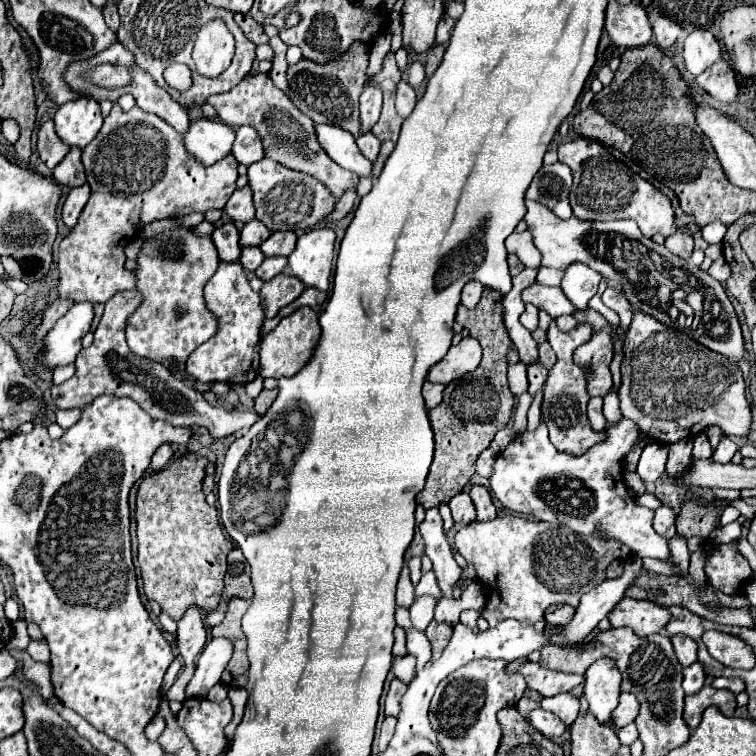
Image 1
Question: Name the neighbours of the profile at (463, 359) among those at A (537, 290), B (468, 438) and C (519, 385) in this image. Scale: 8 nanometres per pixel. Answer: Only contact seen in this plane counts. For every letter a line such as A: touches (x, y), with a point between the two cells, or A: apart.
A: apart
B: touches (477, 365)
C: apart

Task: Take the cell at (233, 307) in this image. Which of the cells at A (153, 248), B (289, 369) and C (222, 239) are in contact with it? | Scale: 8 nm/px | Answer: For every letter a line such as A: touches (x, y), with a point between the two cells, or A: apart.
A: touches (208, 311)
B: touches (259, 354)
C: touches (229, 262)

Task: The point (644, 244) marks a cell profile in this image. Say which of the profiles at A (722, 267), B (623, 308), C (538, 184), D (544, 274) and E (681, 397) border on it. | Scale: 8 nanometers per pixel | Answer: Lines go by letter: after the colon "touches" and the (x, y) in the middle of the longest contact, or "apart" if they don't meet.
A: touches (714, 278)
B: touches (627, 299)
C: touches (540, 203)
D: touches (552, 267)
E: touches (687, 335)

